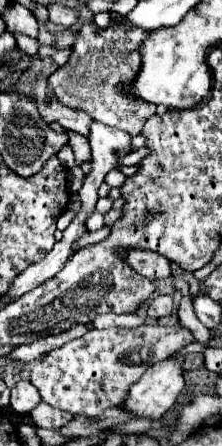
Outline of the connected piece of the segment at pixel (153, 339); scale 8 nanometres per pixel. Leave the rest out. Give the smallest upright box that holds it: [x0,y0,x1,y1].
[30,325,194,417]

